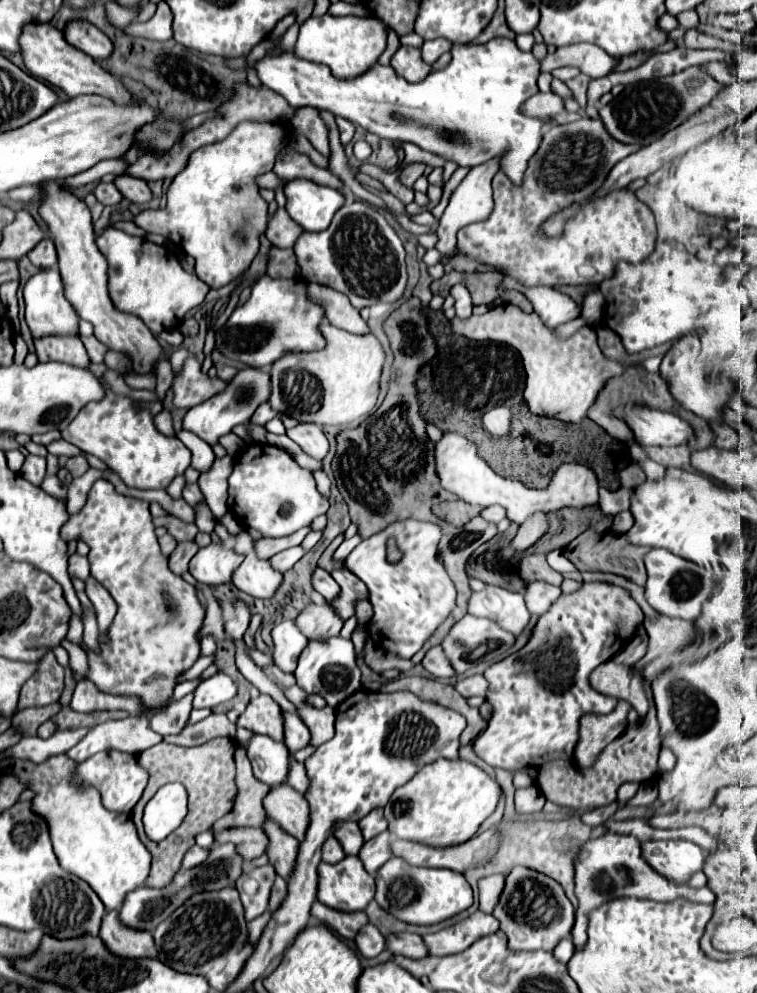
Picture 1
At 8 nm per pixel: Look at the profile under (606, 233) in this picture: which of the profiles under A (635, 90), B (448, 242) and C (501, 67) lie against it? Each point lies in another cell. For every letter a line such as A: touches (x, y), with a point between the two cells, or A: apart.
A: touches (613, 136)
B: touches (487, 216)
C: touches (528, 164)

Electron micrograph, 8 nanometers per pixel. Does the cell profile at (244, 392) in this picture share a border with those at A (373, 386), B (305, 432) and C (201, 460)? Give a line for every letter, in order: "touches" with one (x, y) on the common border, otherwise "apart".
A: touches (270, 385)
B: apart
C: touches (198, 436)

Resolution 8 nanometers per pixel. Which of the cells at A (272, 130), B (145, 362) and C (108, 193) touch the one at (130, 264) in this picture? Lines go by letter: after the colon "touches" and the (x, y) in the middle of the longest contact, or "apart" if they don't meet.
A: touches (203, 281)
B: touches (110, 294)
C: apart

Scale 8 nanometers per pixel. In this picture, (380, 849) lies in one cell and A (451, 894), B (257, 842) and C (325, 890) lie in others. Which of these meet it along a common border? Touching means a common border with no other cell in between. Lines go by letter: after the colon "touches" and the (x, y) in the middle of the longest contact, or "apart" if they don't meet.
A: touches (382, 865)
B: apart
C: touches (365, 866)

